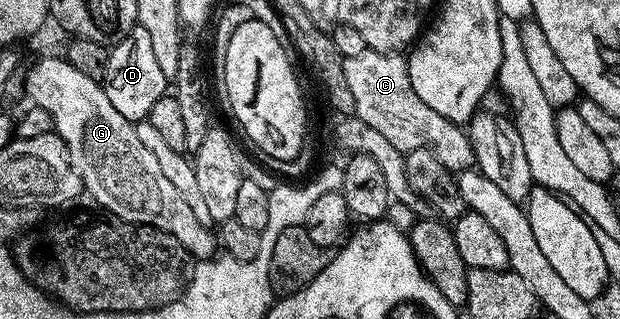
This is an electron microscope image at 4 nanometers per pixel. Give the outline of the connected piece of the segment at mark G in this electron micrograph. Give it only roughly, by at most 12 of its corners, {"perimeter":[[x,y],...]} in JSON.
{"perimeter":[[66,58],[40,59],[25,96],[49,112],[104,213],[216,255],[135,124]]}

